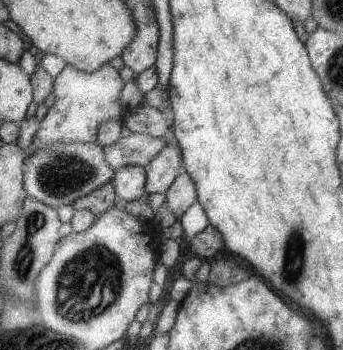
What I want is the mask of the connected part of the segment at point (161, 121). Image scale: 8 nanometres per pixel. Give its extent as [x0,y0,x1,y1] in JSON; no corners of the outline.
[124,104,174,138]

